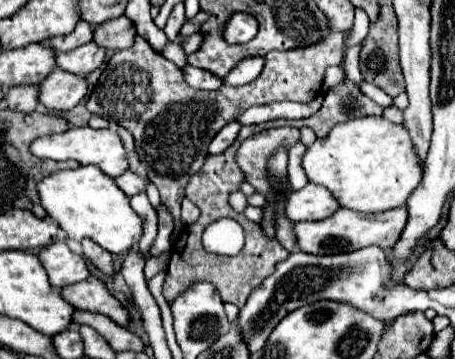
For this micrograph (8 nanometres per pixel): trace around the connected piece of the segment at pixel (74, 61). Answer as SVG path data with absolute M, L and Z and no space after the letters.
M88 42L76 50L60 52L56 58L58 66L76 76L88 76L96 68L100 68L106 60L106 48L100 48L96 42Z

